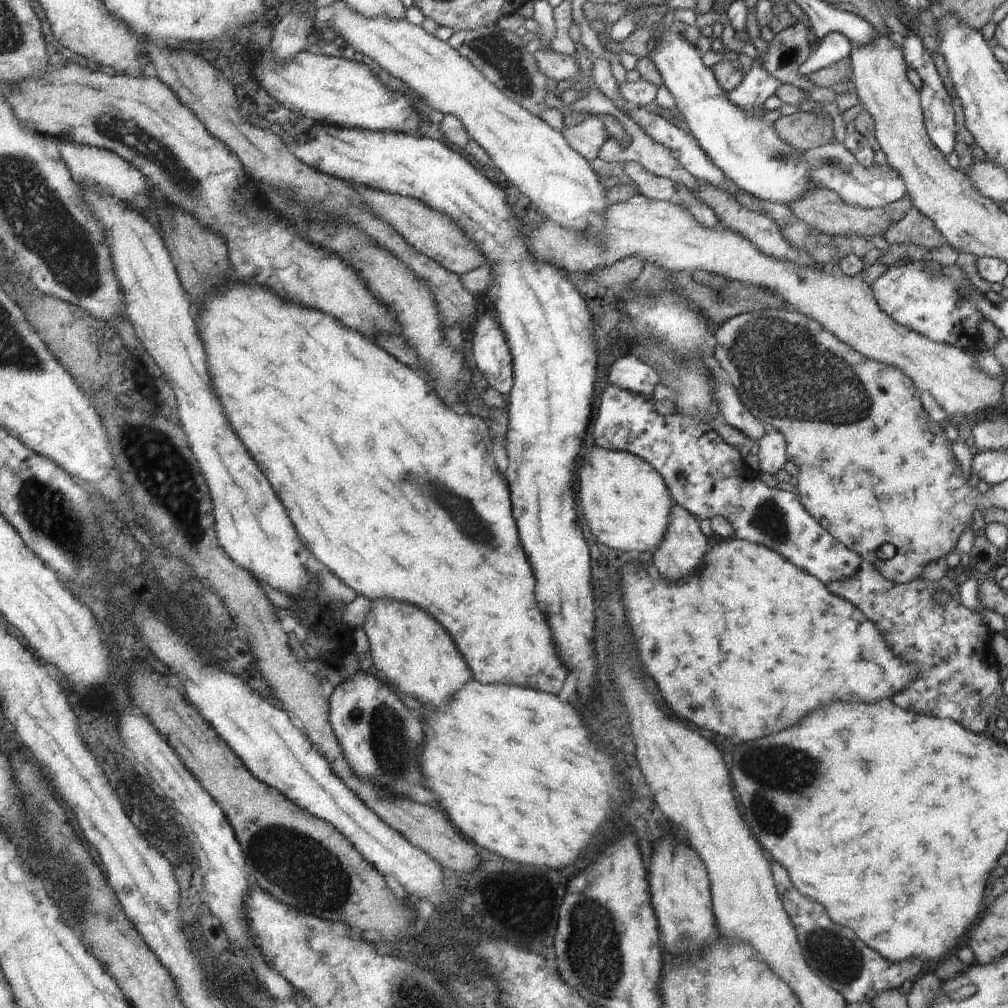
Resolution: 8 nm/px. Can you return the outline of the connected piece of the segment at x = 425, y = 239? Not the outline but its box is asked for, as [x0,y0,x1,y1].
[351,184,489,276]

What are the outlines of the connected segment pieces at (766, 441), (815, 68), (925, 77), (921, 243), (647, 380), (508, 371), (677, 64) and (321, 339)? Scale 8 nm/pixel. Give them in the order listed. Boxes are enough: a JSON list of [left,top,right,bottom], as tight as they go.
[[757,430,787,474],[799,34,851,76],[903,34,955,158],[883,208,947,256],[607,352,659,400],[473,314,515,396],[649,28,817,208],[197,284,569,696]]

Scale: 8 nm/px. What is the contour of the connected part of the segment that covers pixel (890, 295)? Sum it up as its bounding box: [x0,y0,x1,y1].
[871,262,983,350]

